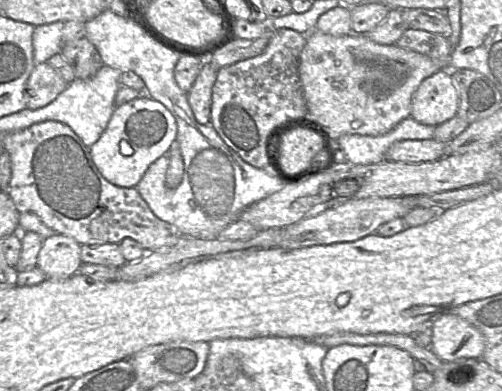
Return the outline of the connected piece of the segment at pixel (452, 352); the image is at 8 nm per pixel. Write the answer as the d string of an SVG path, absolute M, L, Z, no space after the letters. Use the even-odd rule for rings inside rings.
M444 311L433 318L430 348L442 362L481 359L484 347L482 334L459 316Z

